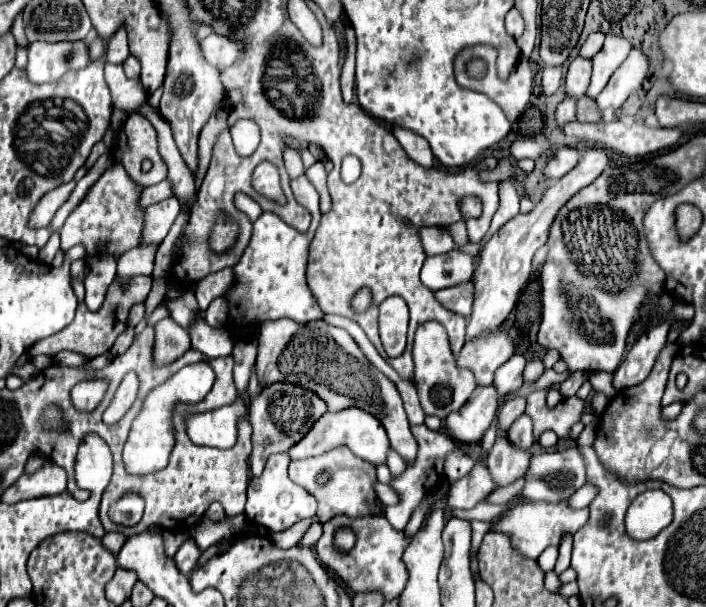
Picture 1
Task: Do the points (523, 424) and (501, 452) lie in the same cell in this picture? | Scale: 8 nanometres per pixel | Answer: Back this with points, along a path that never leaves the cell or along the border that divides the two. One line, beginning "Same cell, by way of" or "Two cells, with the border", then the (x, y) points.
Two cells, with the border (508, 430), (508, 439), (510, 439), (510, 441), (514, 445), (517, 445), (519, 447), (530, 448)

